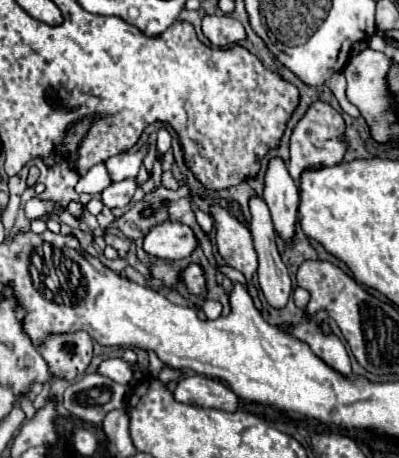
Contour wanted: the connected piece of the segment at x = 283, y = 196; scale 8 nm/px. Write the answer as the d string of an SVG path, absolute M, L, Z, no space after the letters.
M273 158L269 162L269 170L265 176L265 204L269 206L273 226L279 238L285 244L293 244L295 226L299 216L299 190L287 172L287 164L281 158Z

